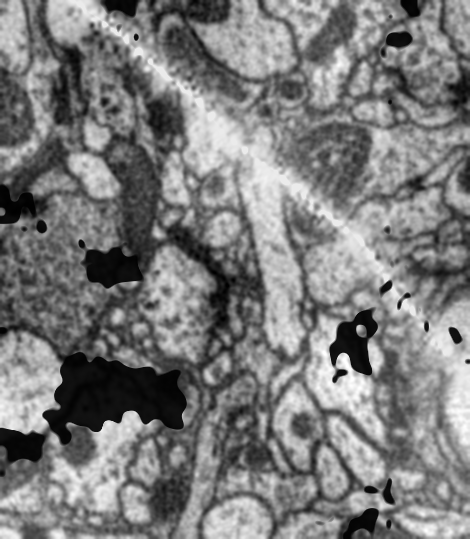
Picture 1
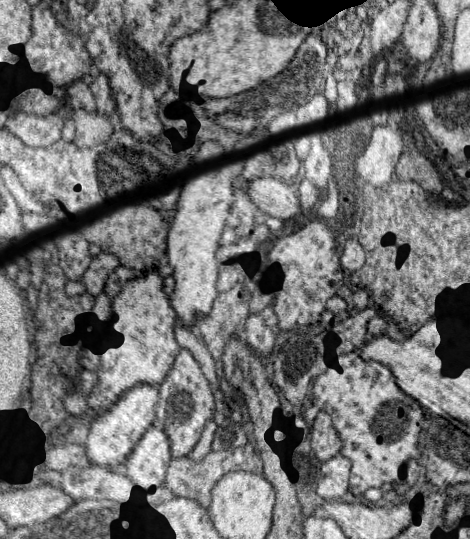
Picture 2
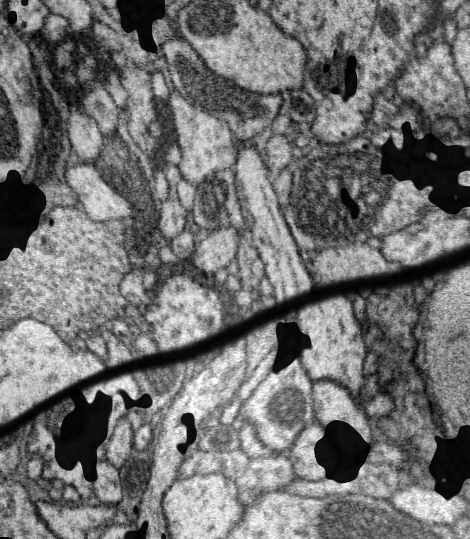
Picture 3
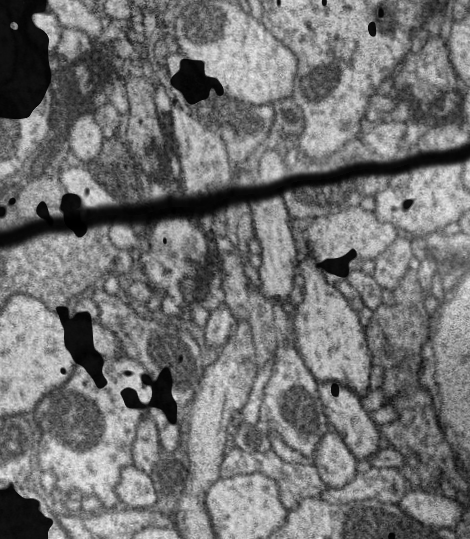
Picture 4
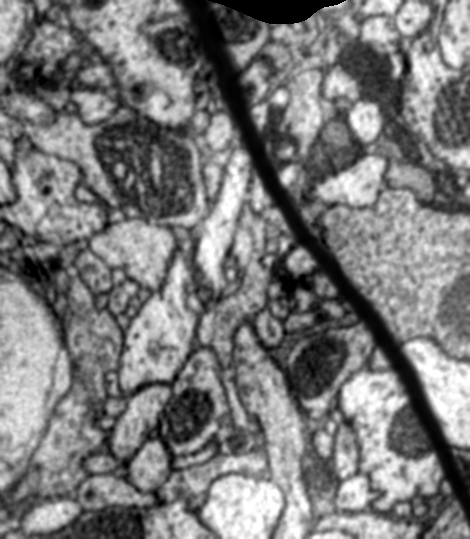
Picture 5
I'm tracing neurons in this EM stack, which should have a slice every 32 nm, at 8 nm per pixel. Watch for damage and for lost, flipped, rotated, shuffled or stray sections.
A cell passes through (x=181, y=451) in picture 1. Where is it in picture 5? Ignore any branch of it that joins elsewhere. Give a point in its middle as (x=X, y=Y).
(x=322, y=444)

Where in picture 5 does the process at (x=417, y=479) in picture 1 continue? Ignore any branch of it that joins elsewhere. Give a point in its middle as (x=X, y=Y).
(x=97, y=464)

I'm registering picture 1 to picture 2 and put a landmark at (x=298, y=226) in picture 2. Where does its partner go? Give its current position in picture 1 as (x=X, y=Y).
(x=193, y=254)

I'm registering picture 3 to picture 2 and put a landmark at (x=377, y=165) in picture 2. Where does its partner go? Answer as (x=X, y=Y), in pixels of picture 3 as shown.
(x=100, y=201)

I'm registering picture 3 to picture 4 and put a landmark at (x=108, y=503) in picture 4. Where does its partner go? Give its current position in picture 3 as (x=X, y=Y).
(x=84, y=496)

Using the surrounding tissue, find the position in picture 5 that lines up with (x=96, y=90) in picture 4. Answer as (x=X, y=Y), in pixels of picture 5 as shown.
(x=354, y=78)

